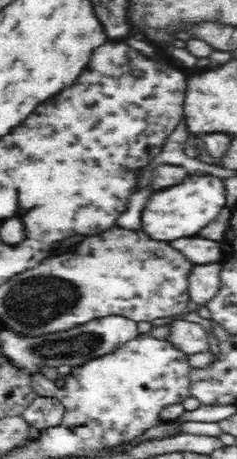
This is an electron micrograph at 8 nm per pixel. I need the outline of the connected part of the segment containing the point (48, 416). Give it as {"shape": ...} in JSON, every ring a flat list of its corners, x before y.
{"shape":[[37,397,29,407,26,407,23,417,36,433,42,433,61,424,63,420,63,405,59,399]]}

